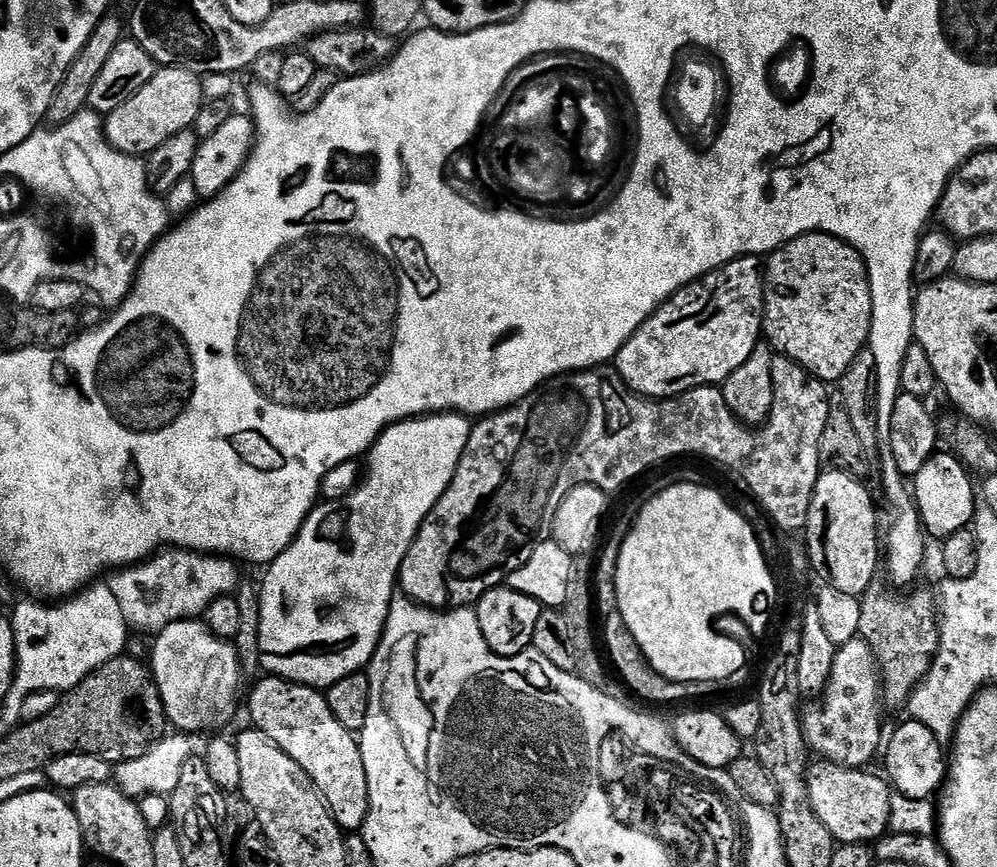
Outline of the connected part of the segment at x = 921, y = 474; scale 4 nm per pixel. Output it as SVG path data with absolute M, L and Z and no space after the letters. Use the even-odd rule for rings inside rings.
M940 450L931 456L926 466L922 466L922 470L918 470L914 478L916 508L920 514L923 531L929 537L943 538L969 527L978 507L978 492L976 488L972 489L973 477L969 469L965 468L955 455L945 452Z

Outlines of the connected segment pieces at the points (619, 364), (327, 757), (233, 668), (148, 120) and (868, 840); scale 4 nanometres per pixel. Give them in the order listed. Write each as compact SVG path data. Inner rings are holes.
M741 256L721 268L684 285L672 299L661 304L641 328L620 347L614 361L624 383L638 396L666 400L684 395L691 388L703 389L704 384L723 385L724 379L755 350L762 340L764 327L764 277L762 264L755 256Z
M264 678L255 681L256 689L248 700L248 708L252 711L252 720L259 731L264 732L276 743L312 780L312 785L319 790L324 805L332 811L336 825L345 833L352 834L363 829L364 819L368 816L368 783L366 782L366 766L360 753L357 737L330 714L328 697L323 691L307 688L305 684L293 684L290 680Z
M179 620L171 623L157 633L152 650L150 668L159 686L159 694L163 700L165 717L186 734L210 730L214 732L223 728L236 714L238 706L238 692L242 669L237 657L236 647L229 641L224 641L212 634L200 620Z
M161 67L150 78L150 82L142 86L142 90L122 102L118 110L107 113L104 120L105 140L114 150L144 158L148 153L158 150L166 138L189 131L204 106L204 91L200 81L201 77L188 68Z
M817 759L815 763L808 769L808 775L806 777L808 782L808 802L812 807L814 814L818 816L818 822L822 822L822 826L826 826L826 830L830 830L833 841L843 844L863 844L871 845L873 842L880 839L881 836L885 835L889 831L889 818L890 818L890 794L885 784L885 781L875 776L874 773L868 772L872 770L865 770L864 768L847 768L844 764L835 764L832 760Z

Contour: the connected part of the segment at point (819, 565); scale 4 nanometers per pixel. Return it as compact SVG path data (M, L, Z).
M835 470L821 471L818 486L814 486L814 498L808 511L806 547L811 571L817 572L831 587L842 590L842 594L863 597L873 587L876 567L882 564L882 536L876 533L876 504L866 485L853 473Z

